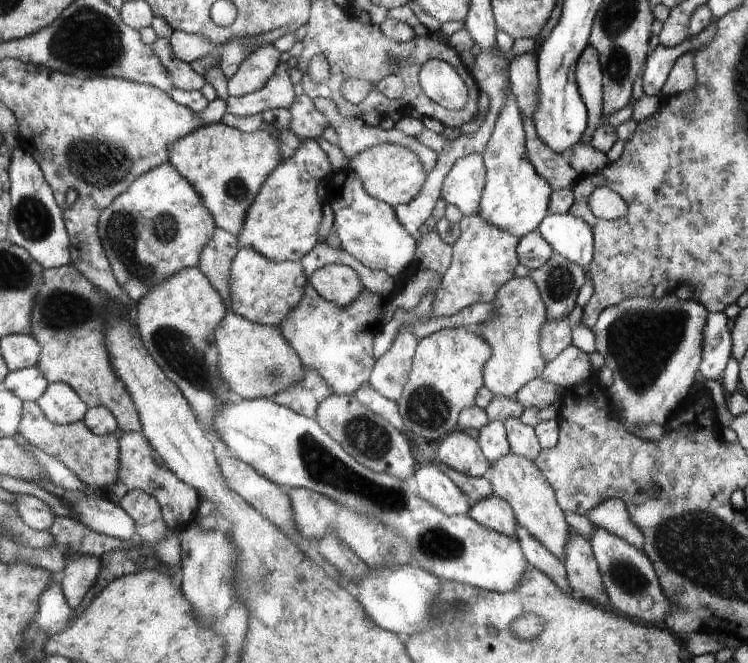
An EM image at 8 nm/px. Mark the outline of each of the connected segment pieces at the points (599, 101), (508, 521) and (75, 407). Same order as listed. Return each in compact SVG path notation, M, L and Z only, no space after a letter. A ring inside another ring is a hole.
M590 44L583 50L576 69L579 90L587 104L588 130L582 134L581 142L590 142L594 130L602 124L603 115L603 70L599 51Z
M496 494L472 504L472 510L467 515L498 534L508 535L508 538L515 538L518 533L518 523L511 504Z
M67 382L50 383L39 403L47 417L62 426L85 421L91 410L79 391Z

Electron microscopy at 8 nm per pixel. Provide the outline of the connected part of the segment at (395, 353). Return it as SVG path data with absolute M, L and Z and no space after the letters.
M404 328L388 352L375 360L374 370L368 383L384 398L396 403L400 400L404 385L409 379L412 358L418 342L420 338L412 334L408 328Z

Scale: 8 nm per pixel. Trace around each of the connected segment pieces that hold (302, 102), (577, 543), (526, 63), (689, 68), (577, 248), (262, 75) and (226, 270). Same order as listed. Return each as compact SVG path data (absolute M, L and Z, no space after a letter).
M296 95L288 112L290 112L289 130L302 139L318 139L326 128L332 128L330 118L322 116L316 110L313 98L309 95Z
M571 532L564 550L568 582L574 593L596 605L610 607L607 589L599 571L598 559L588 538L580 532Z
M535 51L516 55L508 66L510 88L515 95L516 103L528 118L534 114L534 106L538 104L537 58Z
M682 54L668 73L668 78L661 88L664 98L671 98L680 92L688 92L696 86L697 74L694 68L694 54Z
M546 214L537 231L566 260L589 268L593 257L593 236L588 224L572 214Z
M272 42L256 48L256 52L250 52L238 72L227 80L229 96L241 97L262 90L278 68L280 54L281 51Z
M216 227L214 236L203 249L197 266L219 291L230 312L231 269L239 249L239 239L235 235Z

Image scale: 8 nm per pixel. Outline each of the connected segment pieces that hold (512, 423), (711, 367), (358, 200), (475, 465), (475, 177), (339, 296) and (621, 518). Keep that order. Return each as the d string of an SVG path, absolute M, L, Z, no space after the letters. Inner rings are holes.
M506 418L507 438L510 440L511 453L531 459L532 461L542 452L542 444L535 428L522 424L520 418Z
M710 312L705 331L703 362L699 370L700 377L719 383L732 355L732 336L727 322L728 317L723 312Z
M349 167L334 170L334 175L329 182L327 205L335 212L335 231L340 240L340 248L346 250L352 258L356 258L360 264L364 264L370 270L384 270L392 277L404 275L410 271L415 261L415 239L408 234L403 223L399 221L397 210L380 199L372 198L372 195L367 193L363 179L356 174L356 171L352 171Z
M453 431L439 445L436 461L441 466L450 466L471 477L484 477L488 470L488 460L482 456L478 442L465 431Z
M481 154L458 158L441 184L441 198L446 205L452 204L461 210L464 217L479 214L486 174L486 163Z
M337 263L314 270L309 283L328 302L336 303L340 308L350 306L364 290L360 275L352 267Z
M609 498L590 512L584 514L588 520L594 522L596 526L602 526L604 530L611 531L612 534L619 535L620 538L631 543L632 546L643 550L644 535L640 529L630 520L626 505L620 498Z

